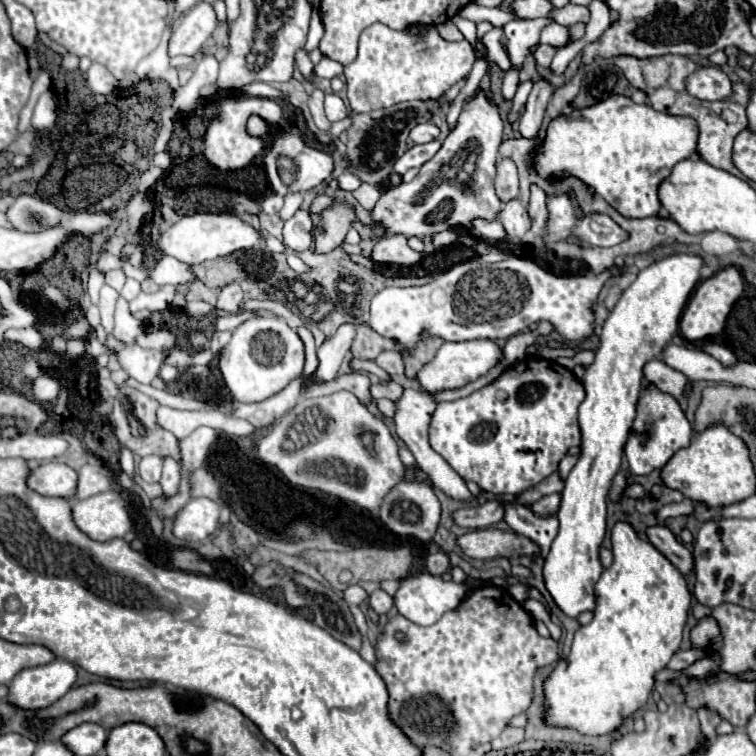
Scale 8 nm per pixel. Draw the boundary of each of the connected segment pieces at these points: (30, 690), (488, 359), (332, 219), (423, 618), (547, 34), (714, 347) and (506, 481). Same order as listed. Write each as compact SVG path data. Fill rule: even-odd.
M55 658L49 664L21 670L9 684L9 702L25 710L47 708L69 692L75 680L75 666L63 658Z
M471 340L471 342L443 342L443 346L439 348L437 356L425 364L417 376L419 384L423 390L427 390L429 394L439 392L439 390L451 390L451 388L463 388L465 384L485 376L491 368L495 368L499 364L499 360L503 358L501 346L493 340Z
M333 198L333 204L329 208L325 208L319 214L319 218L321 218L321 222L313 228L315 252L319 252L319 254L339 248L349 226L357 220L355 208L339 198Z
M427 572L419 576L407 576L401 580L401 588L395 594L395 606L399 614L415 624L429 626L437 622L447 610L459 606L469 588L457 582L445 582L439 576Z
M553 22L553 24L549 24L547 28L543 28L543 32L541 32L541 42L543 42L543 44L549 44L549 46L553 46L553 48L563 48L563 46L567 46L567 44L571 42L569 28Z
M703 344L703 350L707 354L711 354L713 358L717 358L719 362L723 362L723 366L731 366L731 362L737 362L735 354L731 350L727 350L725 346L721 346L721 344Z
M541 360L541 370L531 370L527 362L521 362L505 370L499 380L487 384L467 398L437 404L429 426L429 444L461 478L477 482L481 488L493 494L517 494L551 476L567 450L571 446L579 446L581 432L577 424L577 408L583 398L583 384L579 384L567 368L551 360Z

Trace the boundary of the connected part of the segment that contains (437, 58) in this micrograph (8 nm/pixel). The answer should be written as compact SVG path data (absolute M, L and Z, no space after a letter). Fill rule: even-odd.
M371 24L361 34L355 62L345 66L349 106L353 114L361 114L407 100L439 100L445 90L469 76L473 62L479 58L483 58L483 54L467 40L447 42L435 28L423 36L411 36L383 24Z

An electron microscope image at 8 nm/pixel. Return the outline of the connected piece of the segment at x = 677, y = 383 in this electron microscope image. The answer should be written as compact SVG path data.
M651 360L647 362L647 366L643 366L643 376L649 382L655 382L655 386L661 392L671 394L673 398L677 398L677 402L681 404L681 408L686 412L688 408L688 400L683 398L683 388L687 384L687 378L683 378L683 374L679 374L677 370L671 370L665 362L661 360Z

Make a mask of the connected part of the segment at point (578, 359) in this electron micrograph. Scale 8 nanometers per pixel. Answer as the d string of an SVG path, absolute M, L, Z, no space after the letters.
M581 350L581 352L577 352L575 354L575 358L571 358L571 360L567 360L567 358L561 358L559 360L559 364L563 364L563 366L567 366L569 370L573 370L573 366L577 366L577 364L591 364L595 360L595 354L591 352L591 350Z

